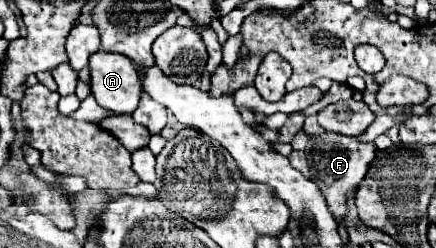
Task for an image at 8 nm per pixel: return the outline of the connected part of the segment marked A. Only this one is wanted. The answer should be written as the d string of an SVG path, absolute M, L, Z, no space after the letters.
M96 51L90 61L90 91L98 105L118 115L132 113L140 99L140 79L132 59L120 53Z

